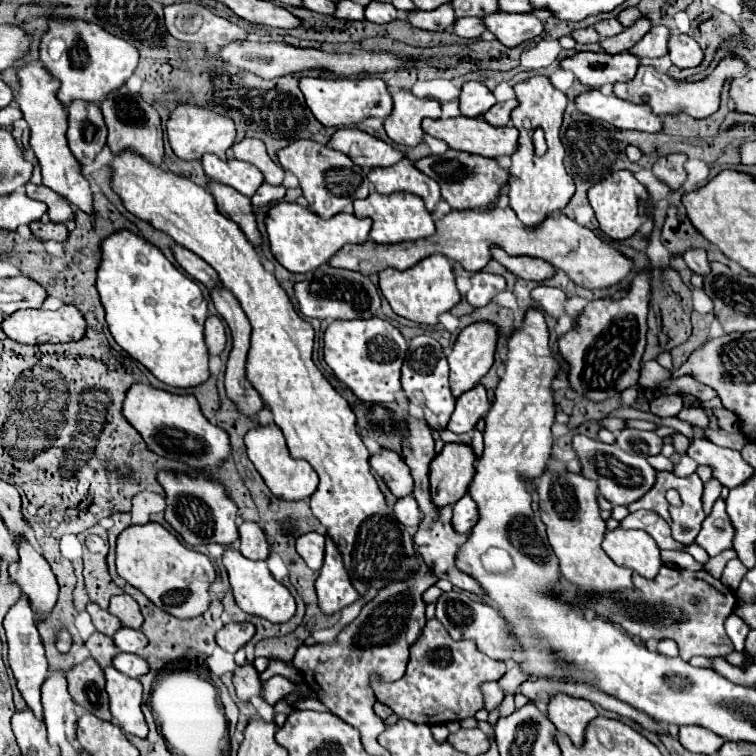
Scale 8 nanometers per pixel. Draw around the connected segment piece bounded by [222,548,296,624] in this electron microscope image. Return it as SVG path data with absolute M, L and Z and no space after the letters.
M224 548L222 564L228 570L228 578L230 578L230 586L232 586L232 592L236 596L236 602L244 612L266 618L266 620L276 622L276 624L288 622L294 616L296 604L294 604L292 594L288 592L288 588L284 584L280 584L278 580L272 578L264 560L248 560L238 550Z

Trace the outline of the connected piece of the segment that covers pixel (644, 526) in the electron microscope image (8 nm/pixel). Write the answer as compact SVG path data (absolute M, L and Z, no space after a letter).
M638 510L630 516L626 516L622 522L620 522L622 528L640 528L644 532L648 532L660 550L682 550L684 546L680 542L676 542L670 534L670 526L666 524L664 518L660 518L658 514L652 514L652 512L644 512L644 510Z

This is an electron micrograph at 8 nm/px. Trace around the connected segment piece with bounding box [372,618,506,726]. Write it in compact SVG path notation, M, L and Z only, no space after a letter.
M436 618L428 620L418 640L410 646L410 662L406 674L396 682L382 682L372 674L372 688L378 702L392 708L394 714L416 724L446 724L474 716L484 708L480 686L484 682L498 682L506 674L506 664L488 658L476 648L472 640L452 640Z

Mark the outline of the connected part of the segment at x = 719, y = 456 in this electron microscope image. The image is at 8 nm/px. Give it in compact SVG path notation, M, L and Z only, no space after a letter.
M694 428L694 440L688 448L690 458L694 458L698 464L710 466L714 470L714 478L730 490L736 486L742 486L752 478L754 470L740 456L740 452L730 448L720 448L708 442L702 434L704 434L702 428Z

